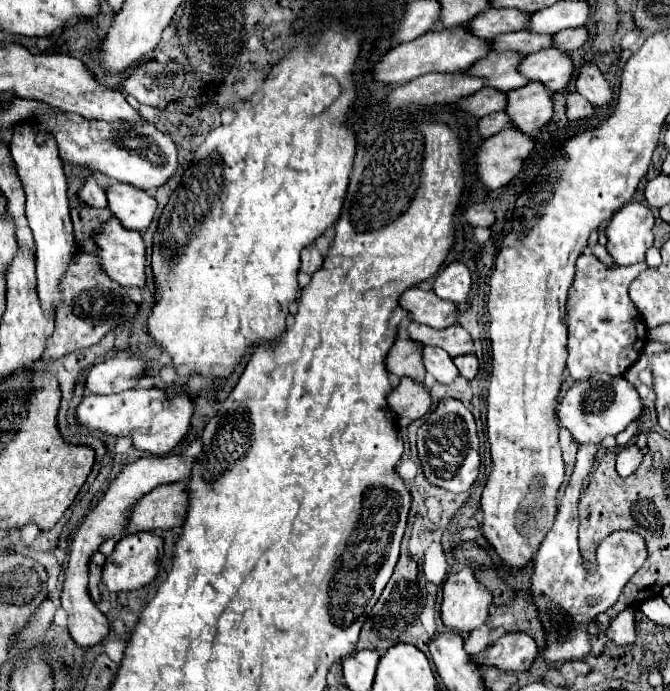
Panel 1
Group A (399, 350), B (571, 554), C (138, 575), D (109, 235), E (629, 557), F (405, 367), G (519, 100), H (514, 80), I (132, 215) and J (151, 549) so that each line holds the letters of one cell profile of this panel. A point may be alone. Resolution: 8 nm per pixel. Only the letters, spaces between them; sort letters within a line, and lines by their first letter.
A F
B E
C J
D
G
H
I

